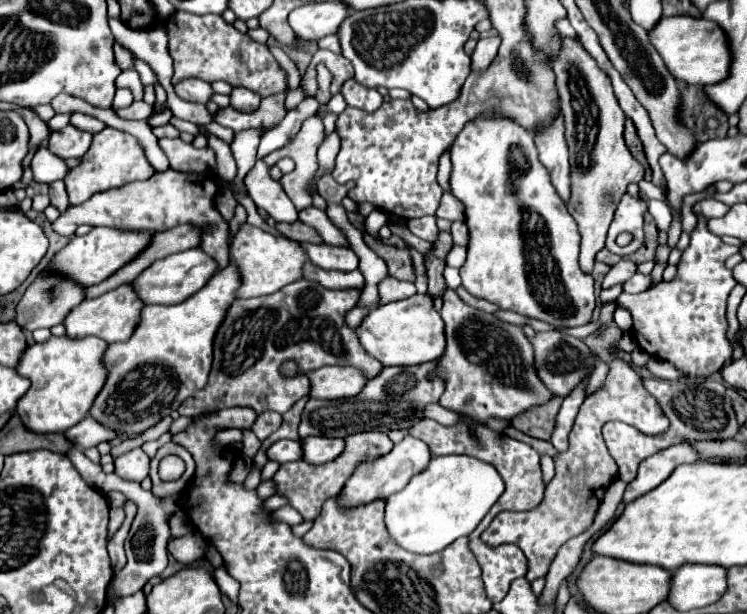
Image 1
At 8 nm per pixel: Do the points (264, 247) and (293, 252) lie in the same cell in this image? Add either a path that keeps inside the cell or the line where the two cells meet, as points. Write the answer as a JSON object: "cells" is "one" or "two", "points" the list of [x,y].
{"cells":"one","points":[[279,248]]}

